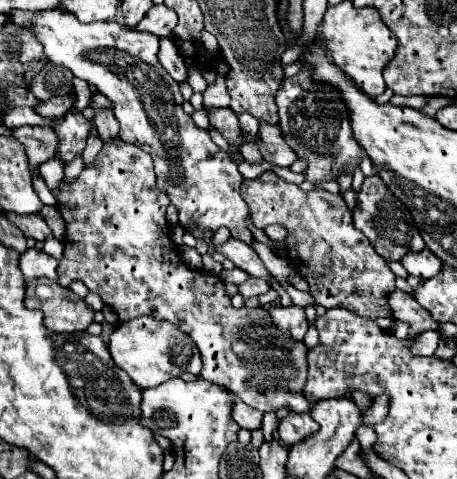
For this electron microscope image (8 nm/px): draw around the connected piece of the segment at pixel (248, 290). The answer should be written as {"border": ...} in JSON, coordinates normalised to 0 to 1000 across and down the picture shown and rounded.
{"border":[[[543,578],[530,595],[525,595],[525,612],[543,624],[543,620],[565,620],[573,612],[582,612],[591,603],[591,595],[582,591],[582,582],[565,582],[565,578]]]}

